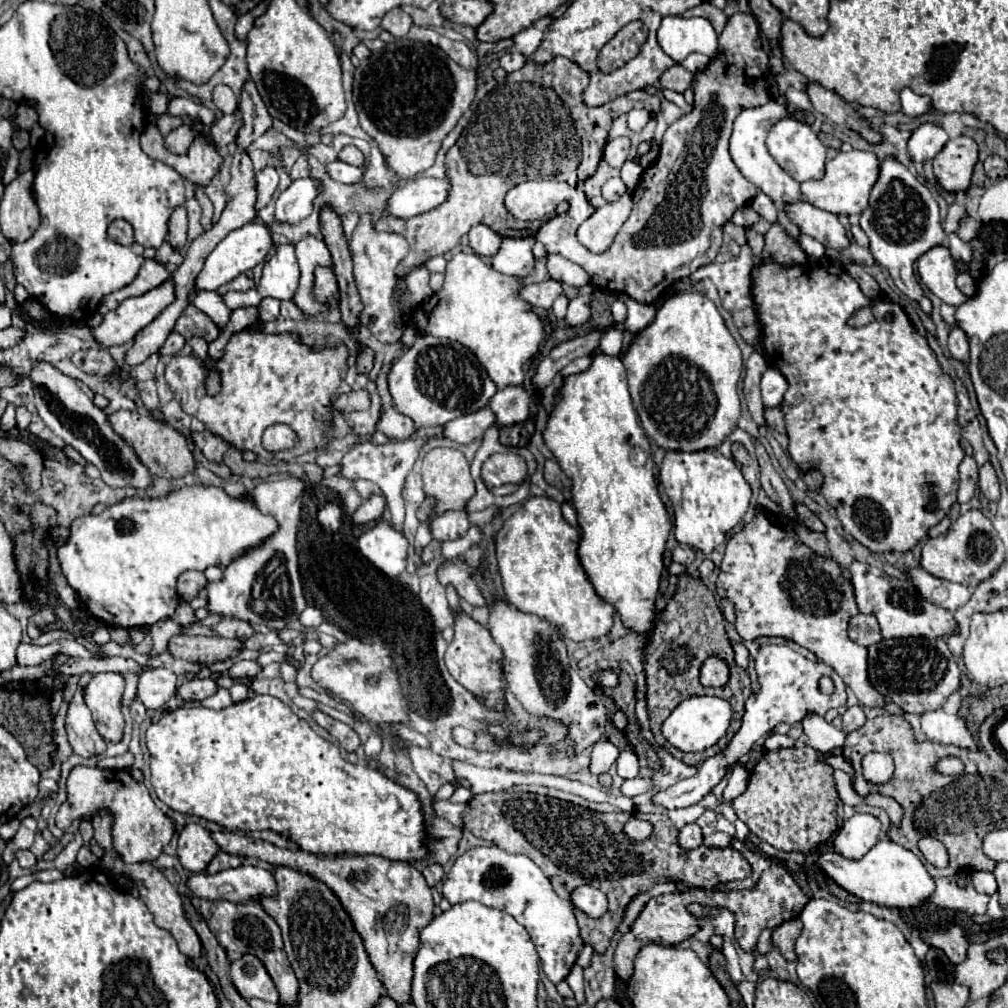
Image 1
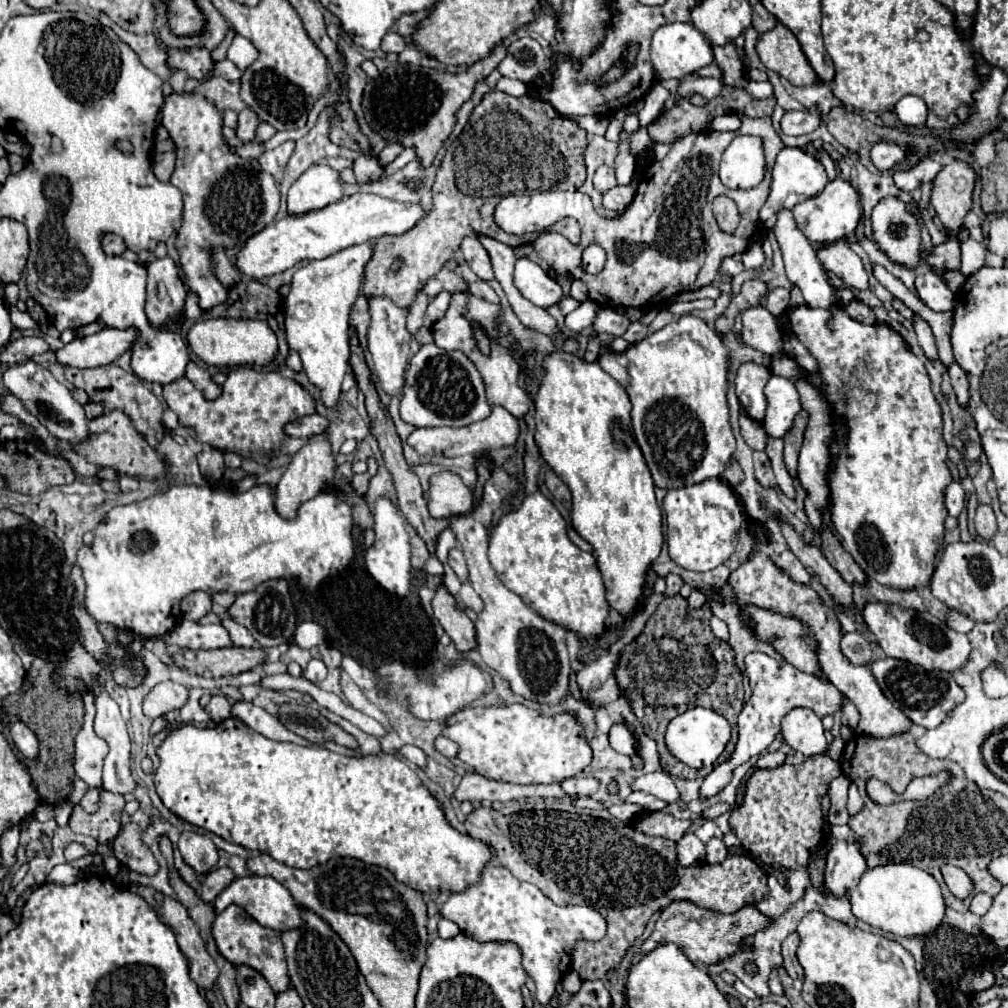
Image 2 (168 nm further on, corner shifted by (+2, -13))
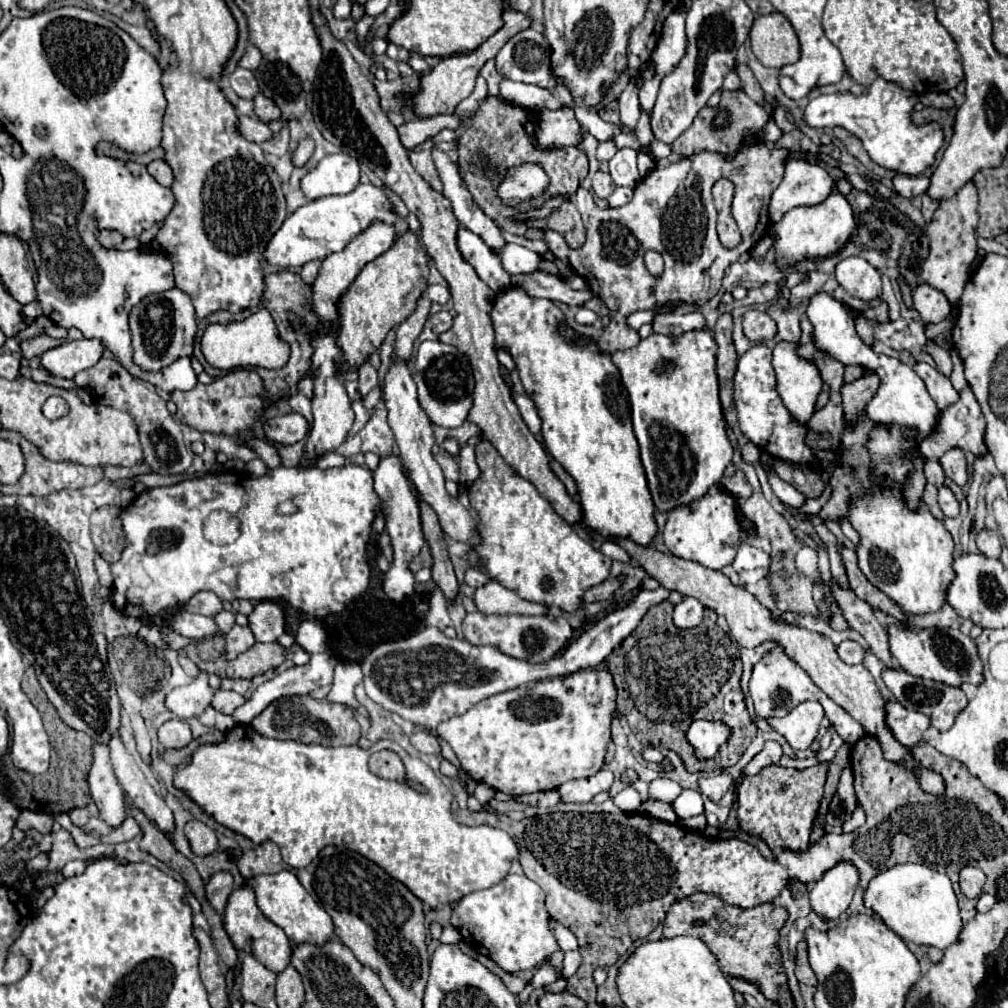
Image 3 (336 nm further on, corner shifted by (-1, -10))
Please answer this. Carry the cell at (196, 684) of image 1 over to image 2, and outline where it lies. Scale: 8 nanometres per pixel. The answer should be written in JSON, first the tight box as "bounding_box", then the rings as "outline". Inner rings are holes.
{"bounding_box":[206,694,230,722],"outline":[[[222,694],[222,696],[212,696],[210,702],[206,704],[206,712],[214,718],[214,722],[222,722],[230,716],[230,702],[228,698]]]}

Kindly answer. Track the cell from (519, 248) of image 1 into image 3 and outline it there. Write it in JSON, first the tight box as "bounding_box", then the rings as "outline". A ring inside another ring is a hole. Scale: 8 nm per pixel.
{"bounding_box":[511,271,593,307],"outline":[[[535,271],[529,275],[513,275],[511,283],[523,287],[529,295],[545,297],[551,301],[561,301],[571,307],[581,307],[583,303],[587,303],[593,297],[593,293],[589,289],[575,291],[565,281],[561,281],[559,277],[549,275],[545,271]]]}

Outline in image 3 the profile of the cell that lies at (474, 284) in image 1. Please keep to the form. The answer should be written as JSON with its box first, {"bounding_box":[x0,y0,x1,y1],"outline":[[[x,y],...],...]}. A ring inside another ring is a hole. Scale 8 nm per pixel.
{"bounding_box":[513,393,541,435],"outline":[[[513,393],[513,399],[515,399],[515,405],[519,407],[519,413],[521,413],[525,425],[529,427],[529,431],[531,431],[533,435],[537,435],[537,433],[541,431],[541,417],[539,417],[539,413],[537,413],[535,403],[533,403],[531,397],[527,397],[527,395],[515,395],[515,393]]]}

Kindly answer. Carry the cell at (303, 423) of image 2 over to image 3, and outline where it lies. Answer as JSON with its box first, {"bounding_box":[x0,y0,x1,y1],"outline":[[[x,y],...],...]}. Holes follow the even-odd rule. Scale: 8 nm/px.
{"bounding_box":[263,413,309,445],"outline":[[[287,413],[281,417],[275,415],[263,423],[265,437],[279,445],[293,445],[293,443],[305,439],[307,431],[309,431],[307,421],[299,413]]]}

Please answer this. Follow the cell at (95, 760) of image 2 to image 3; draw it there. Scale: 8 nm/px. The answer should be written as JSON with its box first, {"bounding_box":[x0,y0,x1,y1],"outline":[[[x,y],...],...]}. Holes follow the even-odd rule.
{"bounding_box":[89,745,127,827],"outline":[[[93,745],[93,767],[89,773],[89,787],[93,801],[99,809],[101,819],[111,825],[119,827],[127,813],[123,801],[123,789],[113,773],[113,765],[109,761],[109,747],[107,745]]]}

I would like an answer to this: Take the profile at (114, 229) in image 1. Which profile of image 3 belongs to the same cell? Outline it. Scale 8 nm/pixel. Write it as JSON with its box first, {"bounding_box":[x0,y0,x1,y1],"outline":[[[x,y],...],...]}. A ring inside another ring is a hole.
{"bounding_box":[99,231,123,247],"outline":[[[101,231],[99,233],[99,243],[103,247],[119,247],[123,241],[123,235],[117,231]]]}

